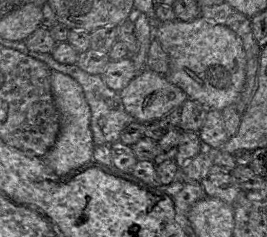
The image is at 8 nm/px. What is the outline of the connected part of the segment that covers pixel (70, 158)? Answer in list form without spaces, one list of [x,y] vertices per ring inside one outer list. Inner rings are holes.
[[[52,70],[50,84],[55,106],[60,116],[60,131],[52,149],[41,157],[58,176],[66,176],[93,160],[93,134],[90,128],[91,111],[81,85],[71,76]]]

